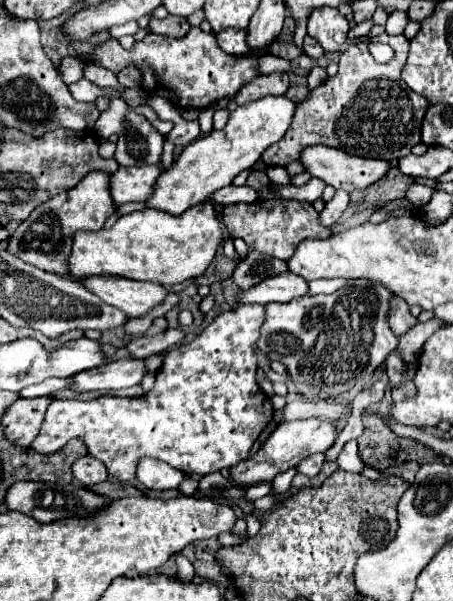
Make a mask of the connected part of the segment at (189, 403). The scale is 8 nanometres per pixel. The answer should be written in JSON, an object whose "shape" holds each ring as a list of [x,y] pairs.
{"shape":[[[241,304],[215,318],[193,342],[167,352],[167,362],[155,374],[155,386],[149,394],[139,398],[99,396],[89,402],[79,400],[53,400],[45,414],[43,428],[31,448],[41,454],[51,454],[63,448],[71,438],[83,438],[89,456],[101,460],[109,474],[125,484],[133,482],[135,466],[143,456],[167,462],[185,474],[211,474],[223,468],[233,468],[237,462],[247,460],[255,440],[263,428],[273,420],[271,398],[257,386],[257,358],[255,342],[259,328],[265,320],[265,308],[259,304]]]}

